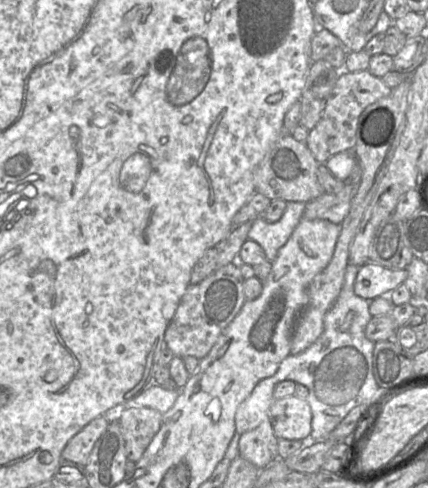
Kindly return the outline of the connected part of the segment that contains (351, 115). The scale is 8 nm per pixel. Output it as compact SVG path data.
M368 69L357 72L340 71L336 84L329 96L322 116L309 131L306 144L318 164L345 151L353 151L357 142L359 118L369 105L388 96L390 89L381 78L372 75Z

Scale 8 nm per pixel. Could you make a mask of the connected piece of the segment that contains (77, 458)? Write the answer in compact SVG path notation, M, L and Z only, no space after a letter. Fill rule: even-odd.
M103 415L90 421L66 444L61 453L62 459L85 466L96 441L109 424Z

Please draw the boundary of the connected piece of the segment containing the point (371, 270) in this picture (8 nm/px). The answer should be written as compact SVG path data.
M366 262L359 267L354 292L367 300L388 296L393 289L404 283L406 278L406 269L391 270L378 263Z

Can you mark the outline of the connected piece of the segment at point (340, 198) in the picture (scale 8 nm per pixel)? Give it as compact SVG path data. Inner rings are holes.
M346 182L345 187L337 194L323 193L320 197L306 203L303 218L329 220L341 224L348 215L351 201L358 186Z

